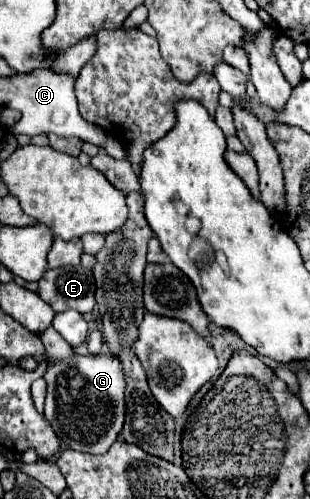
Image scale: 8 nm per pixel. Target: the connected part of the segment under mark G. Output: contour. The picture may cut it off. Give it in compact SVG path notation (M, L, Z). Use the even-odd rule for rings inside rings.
M48 327L42 335L46 347L48 371L44 375L48 383L44 415L62 441L62 449L74 449L80 453L102 455L118 439L124 425L126 405L126 373L114 353L100 355L76 355L70 343L58 335L54 327Z

